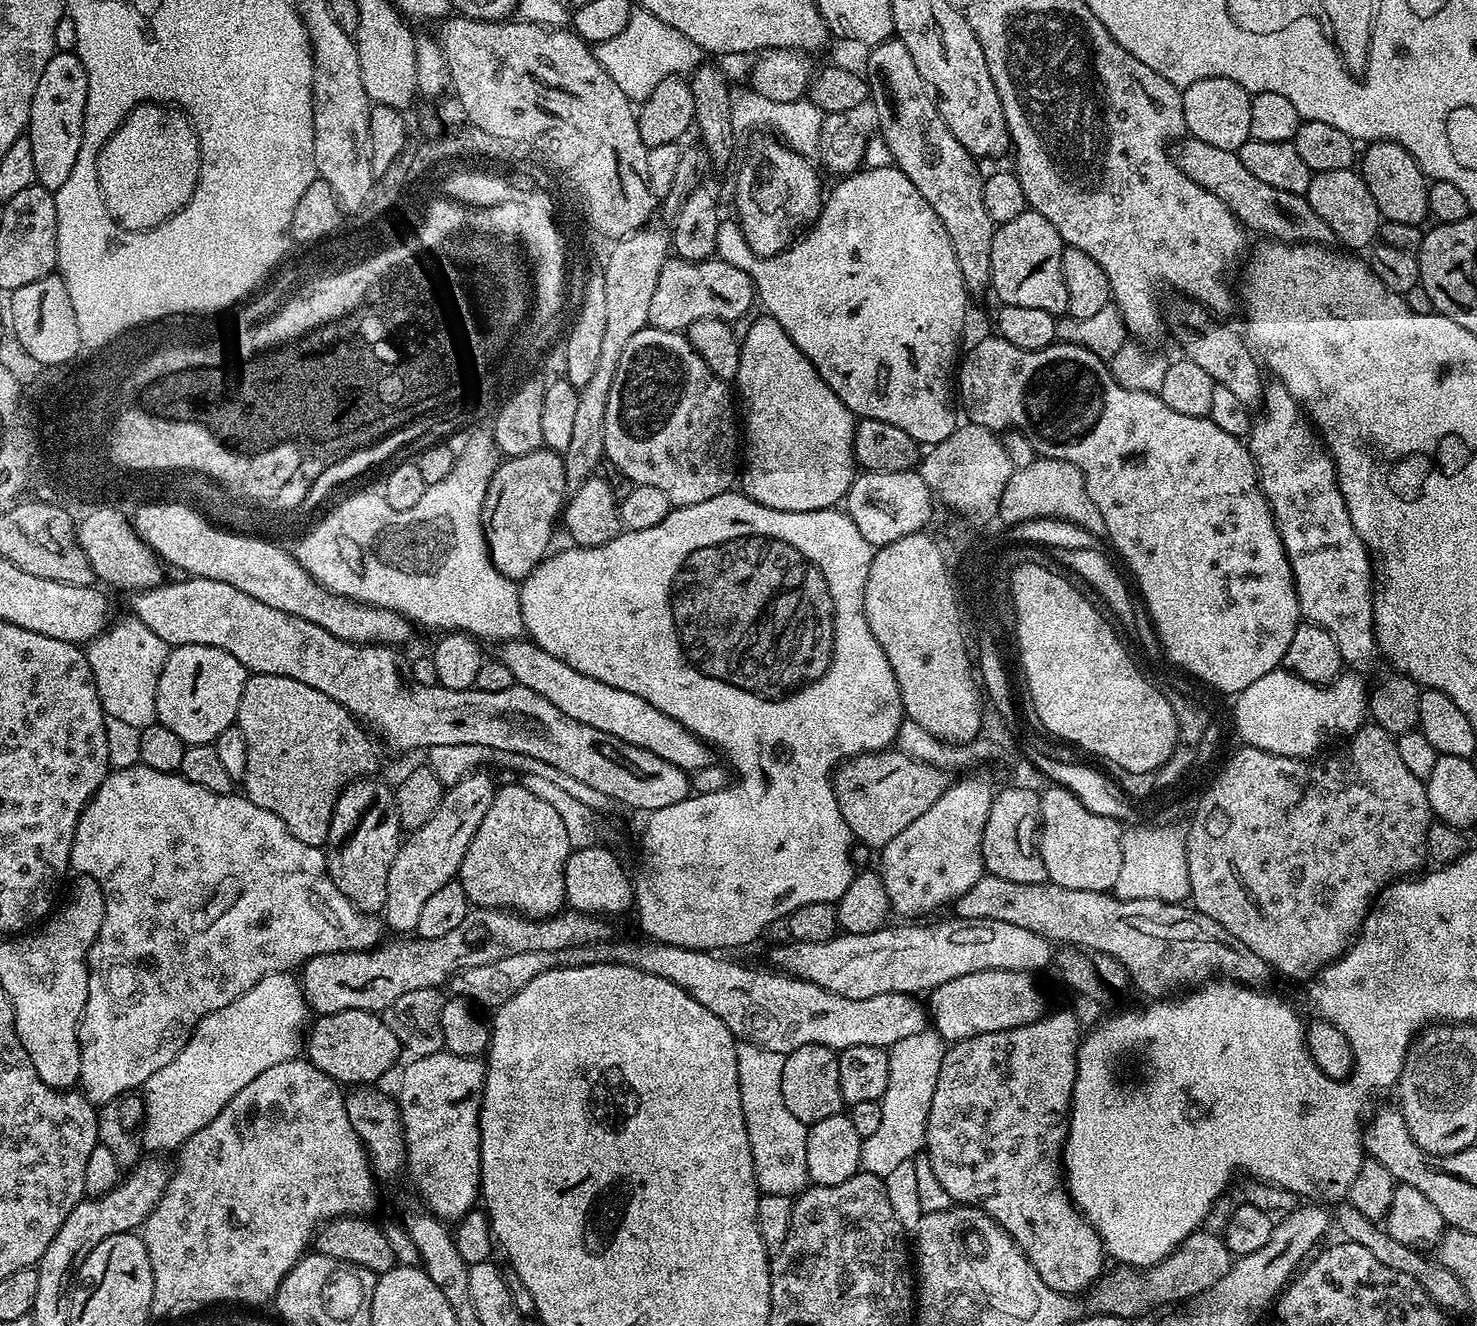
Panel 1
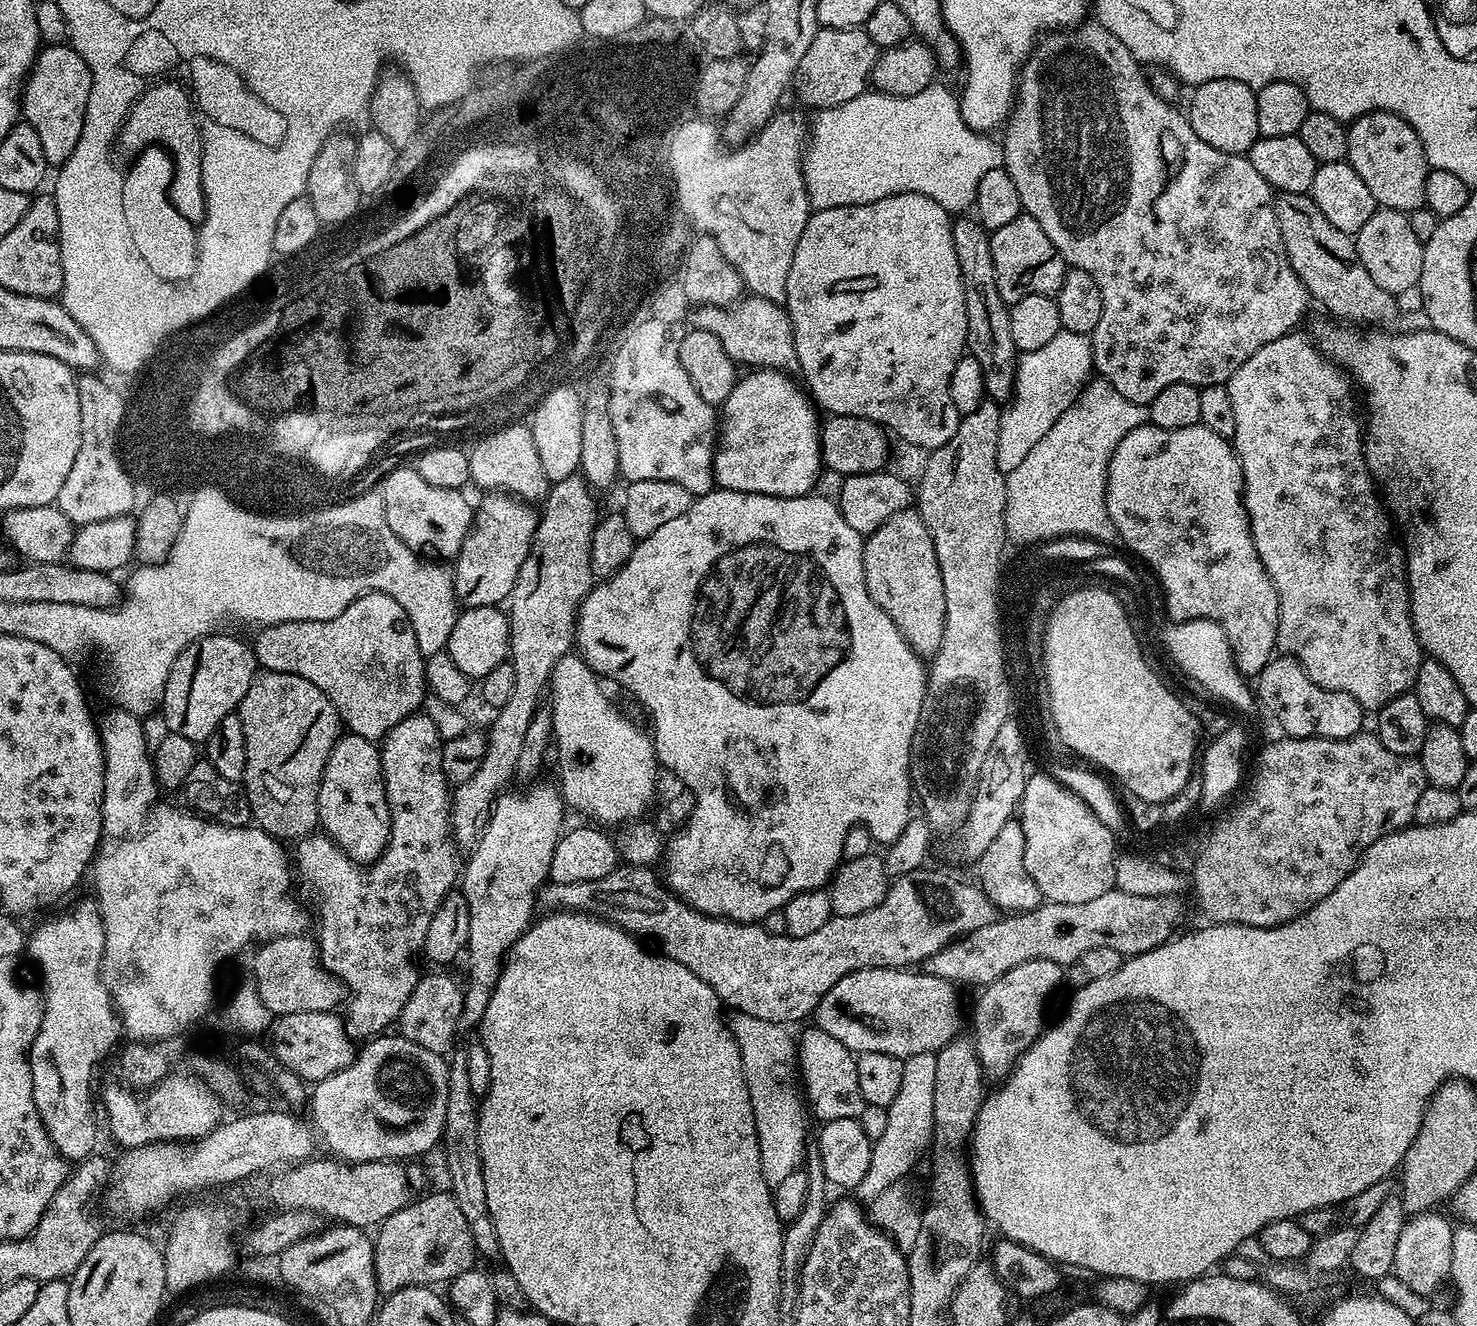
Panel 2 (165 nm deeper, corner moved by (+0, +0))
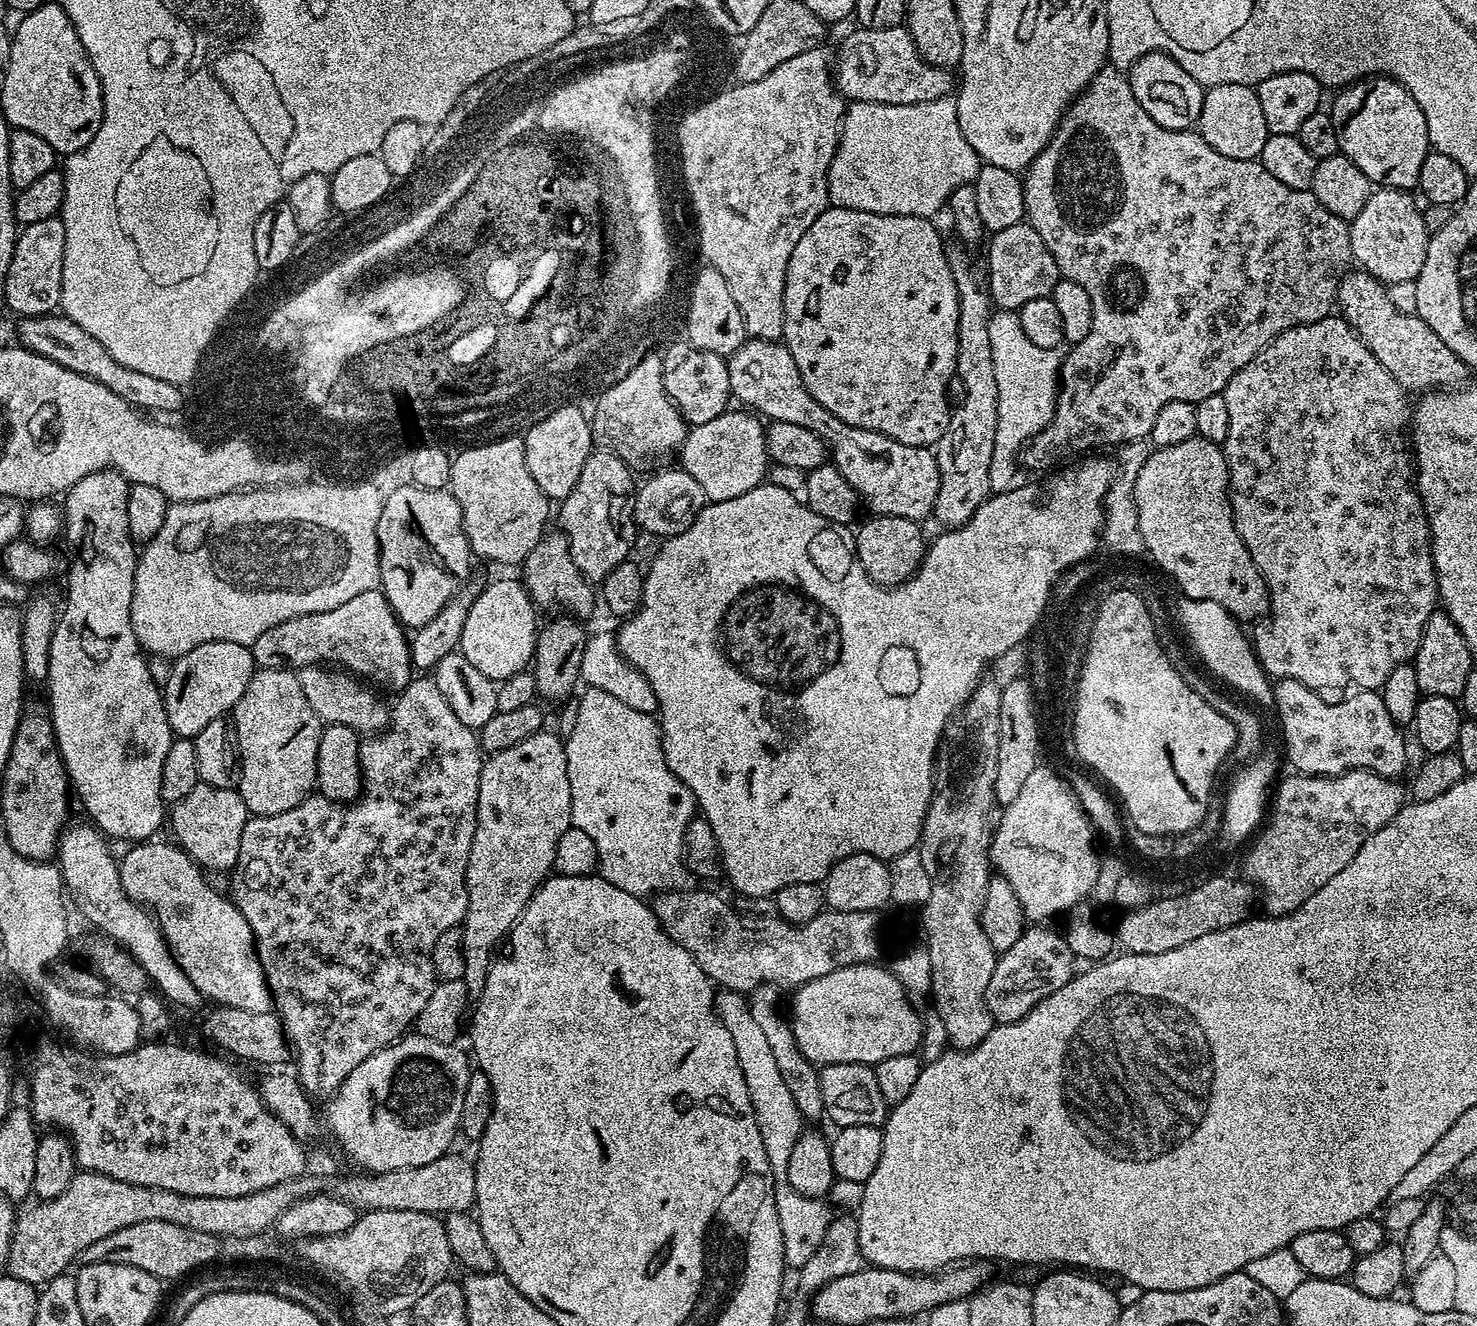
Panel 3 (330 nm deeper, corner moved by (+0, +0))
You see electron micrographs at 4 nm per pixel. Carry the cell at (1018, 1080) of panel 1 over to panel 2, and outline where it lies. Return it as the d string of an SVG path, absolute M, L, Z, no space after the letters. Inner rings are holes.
M1049 960L1022 962L1022 966L1014 966L1014 970L1006 970L1002 978L990 982L981 991L984 993L976 1000L976 1013L973 1014L972 1020L976 1023L974 1039L980 1064L984 1067L985 1077L1003 1078L1007 1076L1020 1061L1020 1055L1044 1033L1046 1029L1044 1019L1048 1016L1048 1003L1051 1002L1052 995L1059 990L1060 983L1064 980L1064 972L1065 969L1058 962Z

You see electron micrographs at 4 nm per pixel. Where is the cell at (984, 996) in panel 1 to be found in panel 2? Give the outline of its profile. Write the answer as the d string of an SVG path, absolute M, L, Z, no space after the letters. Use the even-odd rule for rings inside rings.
M863 968L857 972L846 974L846 978L842 978L838 982L834 982L834 986L830 986L830 990L826 990L826 994L822 998L822 1002L816 1008L814 1013L815 1023L822 1030L826 1030L826 1034L831 1034L833 1038L838 1038L838 1042L842 1042L842 1046L849 1048L853 1054L861 1052L873 1052L874 1054L894 1054L901 1058L907 1058L914 1054L922 1054L923 1052L937 1053L940 1049L945 1048L955 1036L961 1035L960 1028L960 1000L956 997L957 985L946 978L938 978L934 974L930 974L926 970L905 970L902 968Z

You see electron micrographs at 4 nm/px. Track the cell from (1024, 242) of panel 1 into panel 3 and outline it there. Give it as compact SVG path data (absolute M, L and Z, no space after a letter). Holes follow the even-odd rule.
M1025 222L991 233L987 244L986 283L988 295L997 309L1018 310L1026 306L1026 302L1034 302L1034 298L1051 296L1062 277L1054 262L1054 254L1046 250L1046 242L1038 238L1038 230L1034 230L1031 224Z

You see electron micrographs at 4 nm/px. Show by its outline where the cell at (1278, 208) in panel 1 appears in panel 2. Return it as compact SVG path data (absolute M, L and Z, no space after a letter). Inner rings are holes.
M1299 192L1279 193L1274 200L1278 226L1282 230L1282 242L1286 246L1286 258L1294 266L1294 274L1304 283L1309 297L1316 300L1332 316L1349 320L1352 326L1388 326L1398 316L1396 297L1382 290L1374 278L1370 278L1362 258L1358 258L1356 241L1351 235L1326 218L1312 201L1311 195Z

